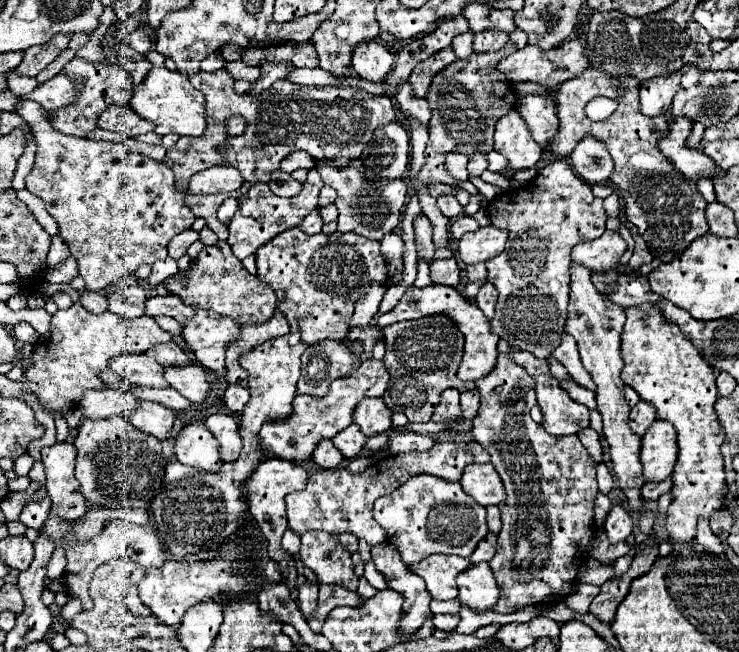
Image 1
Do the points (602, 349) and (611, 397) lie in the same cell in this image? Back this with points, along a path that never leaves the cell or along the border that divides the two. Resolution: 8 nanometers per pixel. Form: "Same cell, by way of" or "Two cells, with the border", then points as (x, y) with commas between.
Same cell, by way of (607, 379)

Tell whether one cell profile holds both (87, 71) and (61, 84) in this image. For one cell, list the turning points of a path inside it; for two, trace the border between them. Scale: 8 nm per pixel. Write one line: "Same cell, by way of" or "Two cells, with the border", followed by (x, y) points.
Two cells, with the border (55, 111), (74, 104), (82, 90), (82, 83), (72, 79), (63, 71)

